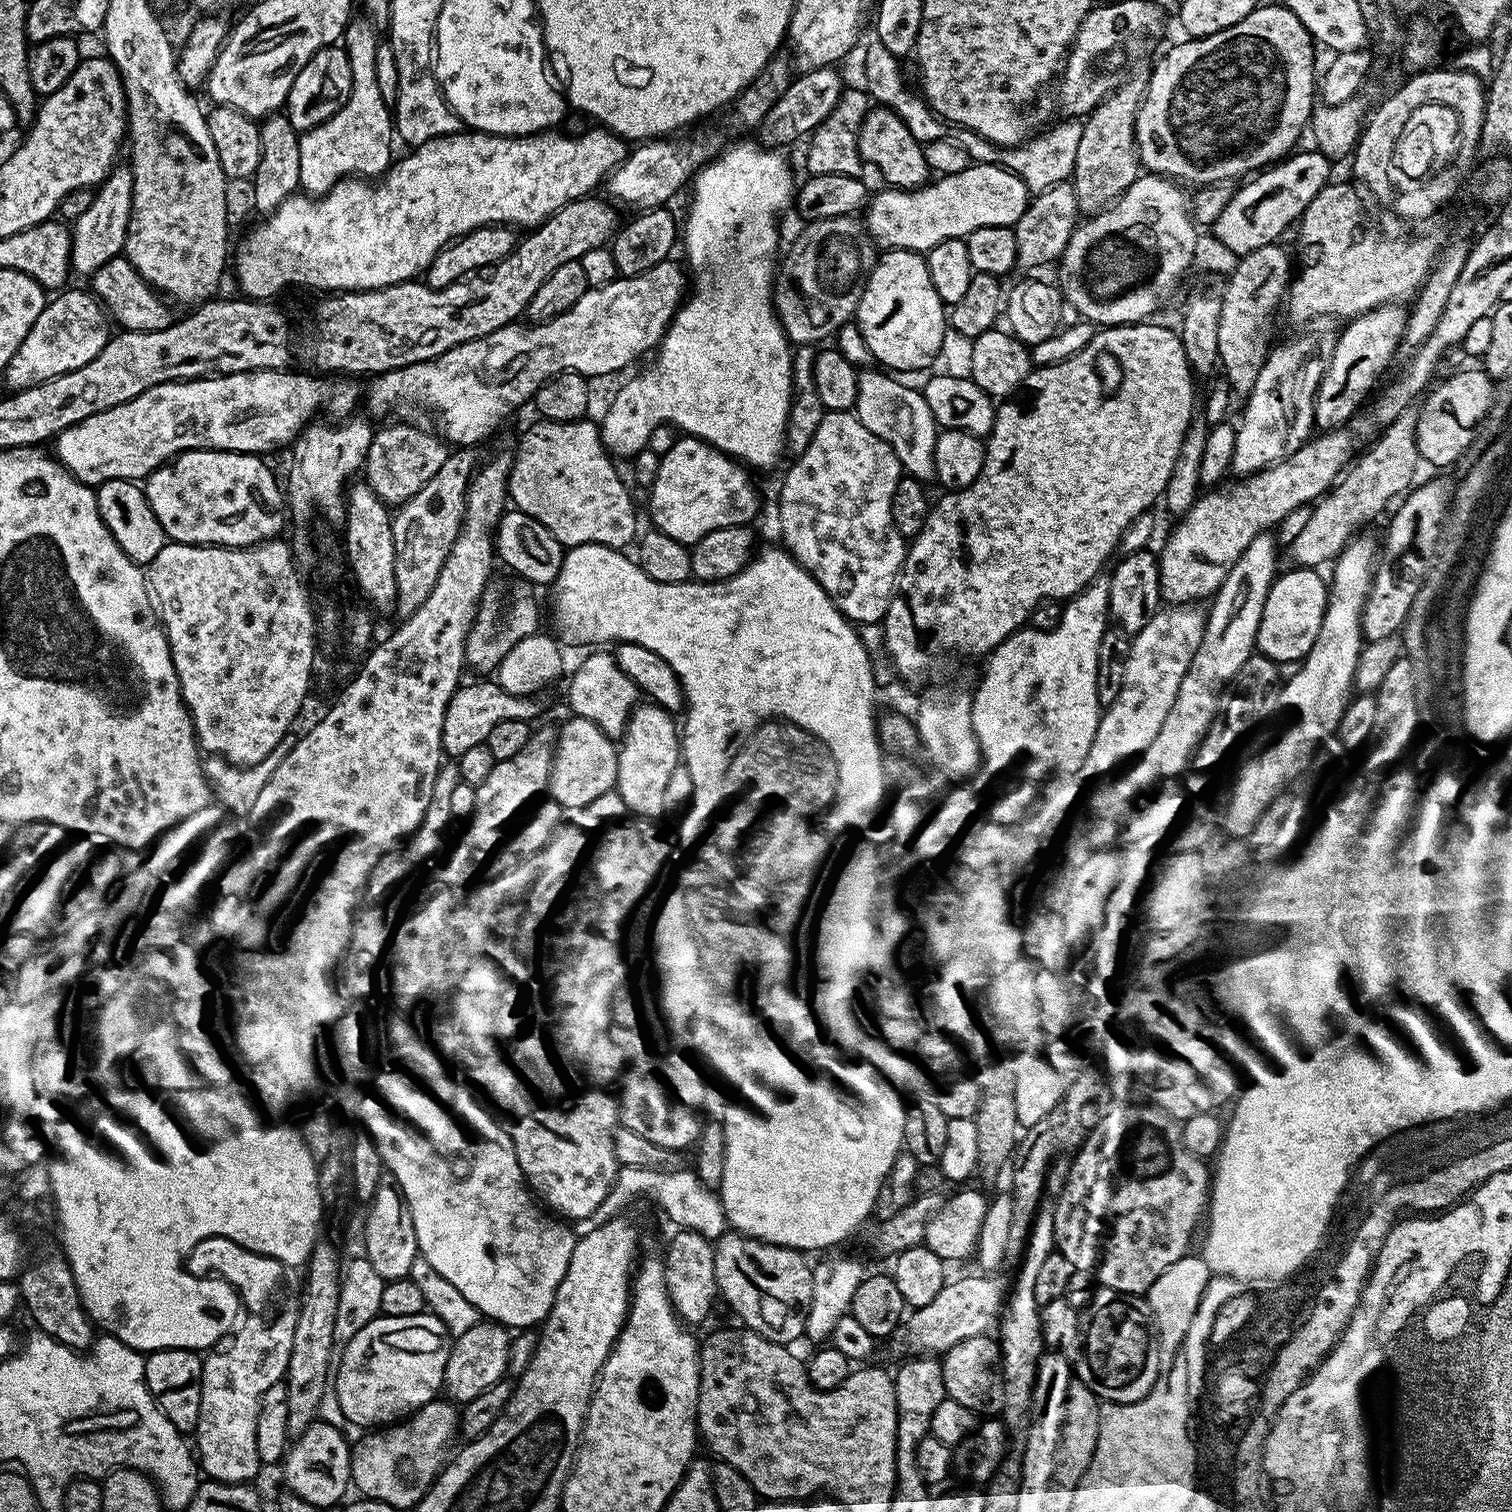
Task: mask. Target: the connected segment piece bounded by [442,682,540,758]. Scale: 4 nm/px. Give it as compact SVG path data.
M461 683L456 693L450 698L448 709L442 722L442 749L449 757L458 758L471 750L473 746L485 743L493 726L498 722L507 722L510 718L518 718L529 722L535 721L540 712L539 699L530 696L514 696L500 687L499 683L468 684Z

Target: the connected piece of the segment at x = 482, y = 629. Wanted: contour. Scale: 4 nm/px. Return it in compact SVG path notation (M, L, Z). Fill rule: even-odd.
M495 586L484 589L484 595L480 597L478 611L472 627L468 629L468 637L464 639L464 662L470 669L476 672L495 673L500 667L502 658L518 646L522 638L530 638L541 631L540 608L532 597L533 589L528 586L520 586L512 592L508 605L504 605L504 592Z

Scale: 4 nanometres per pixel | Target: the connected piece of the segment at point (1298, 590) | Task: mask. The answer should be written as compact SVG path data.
M1291 567L1288 572L1284 571L1277 575L1276 579L1272 581L1272 589L1266 594L1266 606L1262 606L1262 622L1258 622L1258 634L1256 635L1256 646L1255 651L1259 655L1264 656L1268 660L1276 661L1277 665L1285 666L1291 660L1296 660L1295 662L1303 661L1304 657L1308 655L1308 651L1314 646L1314 638L1318 638L1318 630L1322 630L1322 618L1326 614L1328 609L1328 597L1330 595L1329 585L1326 583L1325 577L1324 580L1319 575L1321 574L1315 568L1293 568Z

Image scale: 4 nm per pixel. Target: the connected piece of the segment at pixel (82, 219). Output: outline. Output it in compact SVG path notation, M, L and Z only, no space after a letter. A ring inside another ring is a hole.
M113 167L103 182L95 189L90 210L79 216L71 229L73 273L81 272L84 278L91 277L106 262L121 255L128 237L128 223L132 217L132 170L131 167Z

